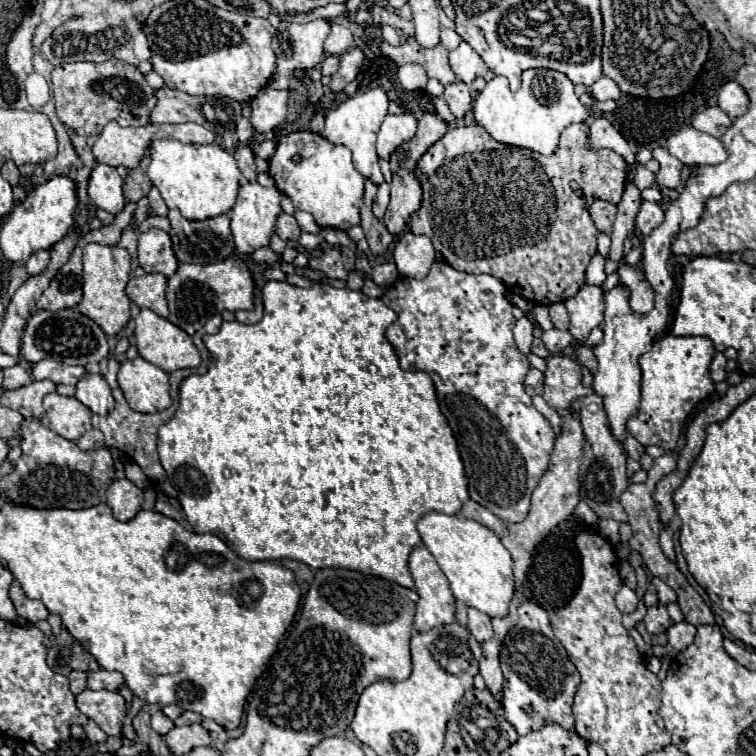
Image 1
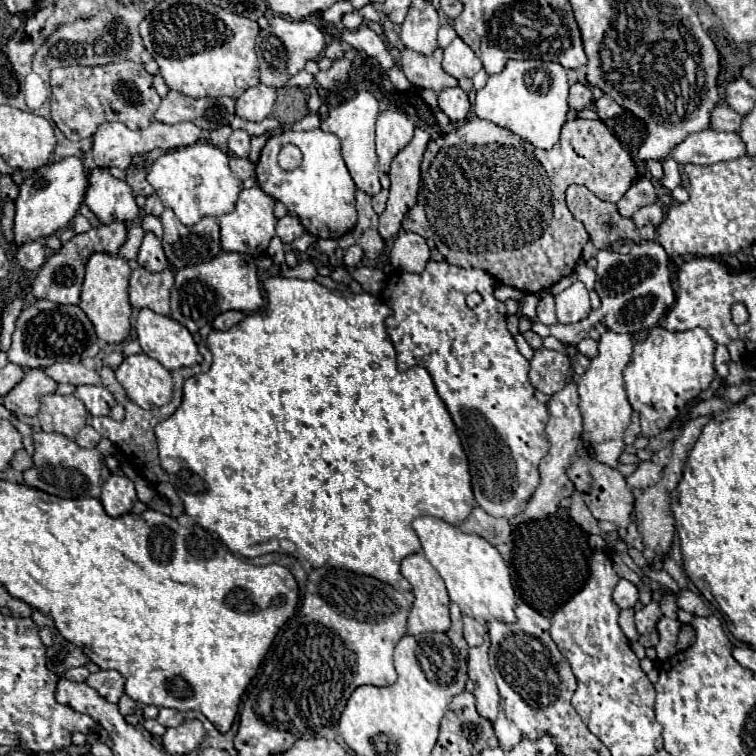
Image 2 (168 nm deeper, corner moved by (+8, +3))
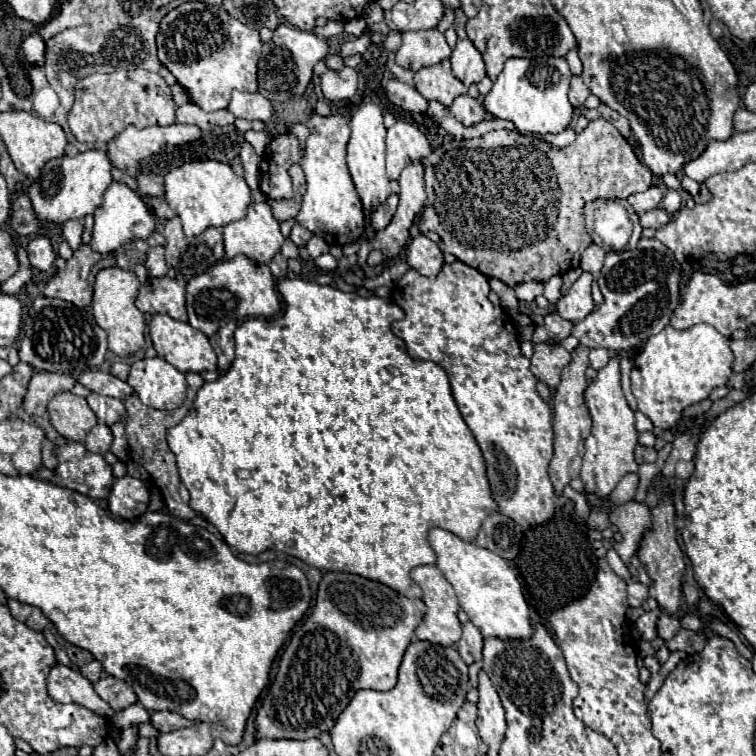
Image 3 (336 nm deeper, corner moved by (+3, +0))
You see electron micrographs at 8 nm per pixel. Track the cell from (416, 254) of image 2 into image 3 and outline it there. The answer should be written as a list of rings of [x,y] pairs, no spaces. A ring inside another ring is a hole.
[[[419,235],[411,239],[407,247],[407,263],[419,271],[425,277],[435,277],[443,267],[443,251],[437,243],[427,239],[425,235]]]

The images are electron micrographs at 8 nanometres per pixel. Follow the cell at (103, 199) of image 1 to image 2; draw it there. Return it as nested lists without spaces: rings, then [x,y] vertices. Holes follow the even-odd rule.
[[[94,168],[90,172],[90,184],[84,202],[102,224],[110,224],[114,220],[130,222],[138,218],[138,206],[134,202],[132,188],[124,180],[114,178],[106,168]]]

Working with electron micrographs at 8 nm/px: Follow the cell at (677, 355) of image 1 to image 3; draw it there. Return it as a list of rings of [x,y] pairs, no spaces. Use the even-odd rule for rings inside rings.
[[[701,323],[701,325],[693,325],[689,329],[679,331],[669,325],[661,333],[651,335],[647,339],[643,351],[633,361],[631,391],[637,399],[637,409],[641,413],[645,413],[655,427],[671,429],[681,419],[681,413],[685,407],[707,399],[715,387],[723,387],[727,383],[727,379],[733,371],[731,365],[733,365],[733,353],[729,349],[729,339],[725,335],[721,335],[715,327]]]

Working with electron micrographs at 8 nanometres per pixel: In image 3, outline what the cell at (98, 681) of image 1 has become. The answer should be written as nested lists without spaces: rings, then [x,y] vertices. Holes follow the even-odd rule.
[[[111,675],[105,677],[105,679],[99,679],[99,681],[95,683],[95,691],[97,691],[97,695],[99,695],[103,701],[107,701],[115,711],[123,711],[123,709],[127,709],[129,705],[137,703],[137,697],[135,697],[133,689],[131,689],[125,681],[115,679],[115,677],[111,677]]]

